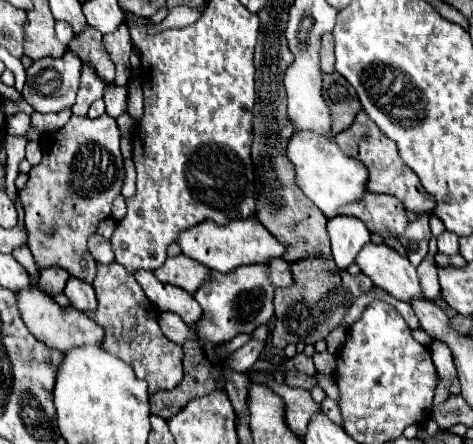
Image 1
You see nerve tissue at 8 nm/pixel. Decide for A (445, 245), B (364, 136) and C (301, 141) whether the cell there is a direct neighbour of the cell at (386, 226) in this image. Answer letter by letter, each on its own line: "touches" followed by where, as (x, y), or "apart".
A: apart
B: touches (389, 195)
C: touches (351, 202)

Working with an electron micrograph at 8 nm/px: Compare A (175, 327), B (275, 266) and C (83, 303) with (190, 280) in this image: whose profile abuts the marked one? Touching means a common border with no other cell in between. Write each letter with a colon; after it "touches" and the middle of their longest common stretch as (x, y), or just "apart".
A: apart
B: apart
C: apart

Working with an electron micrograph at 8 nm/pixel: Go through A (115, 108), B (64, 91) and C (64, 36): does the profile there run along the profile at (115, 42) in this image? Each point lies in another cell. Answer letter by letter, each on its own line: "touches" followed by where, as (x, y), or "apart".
A: touches (120, 85)
B: apart
C: apart

